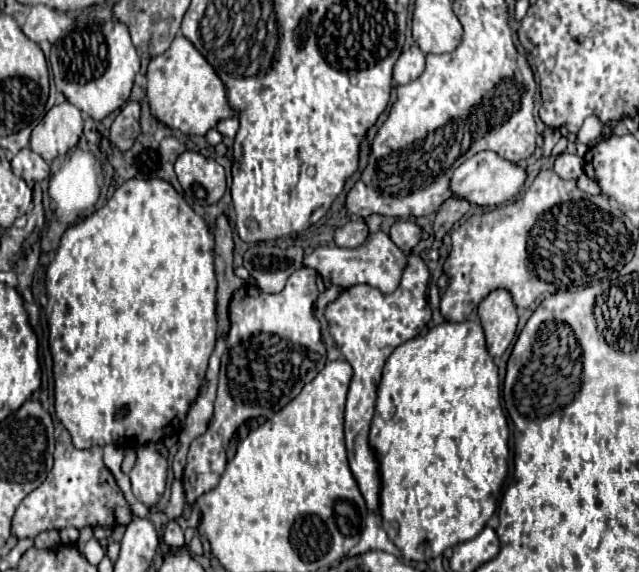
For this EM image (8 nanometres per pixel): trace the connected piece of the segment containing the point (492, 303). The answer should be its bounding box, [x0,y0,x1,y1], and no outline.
[478,289,518,357]

